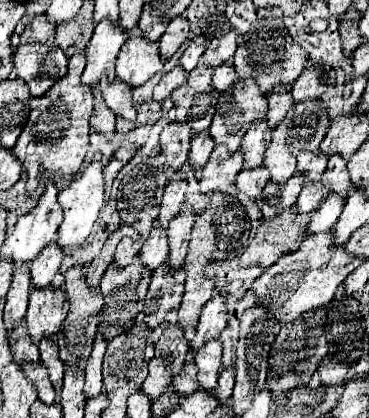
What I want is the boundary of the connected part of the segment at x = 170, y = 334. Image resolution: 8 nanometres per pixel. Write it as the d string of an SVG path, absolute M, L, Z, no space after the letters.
M173 325L163 331L159 341L155 343L155 355L149 361L149 375L141 385L141 393L147 395L151 401L157 399L181 373L185 359L189 353L189 343L183 331Z

